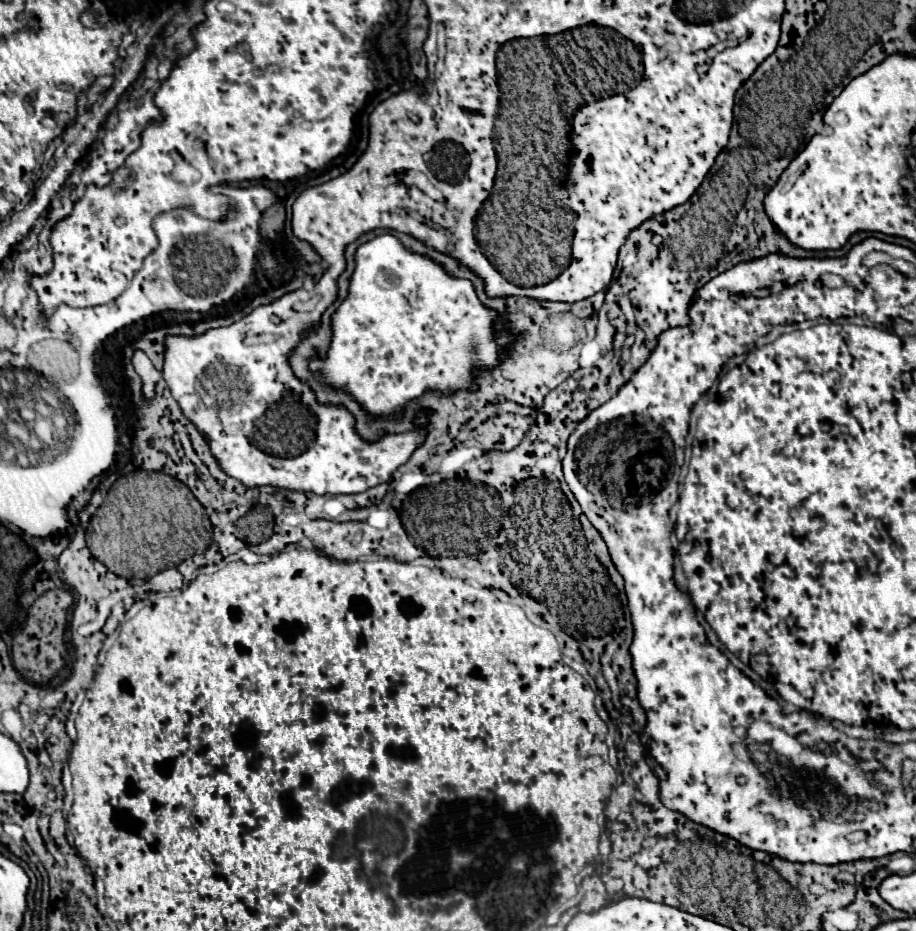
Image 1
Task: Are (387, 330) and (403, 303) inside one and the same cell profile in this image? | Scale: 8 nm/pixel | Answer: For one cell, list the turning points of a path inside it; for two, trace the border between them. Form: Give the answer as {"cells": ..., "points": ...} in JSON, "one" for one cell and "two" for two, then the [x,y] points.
{"cells":"one","points":[[387,329]]}

